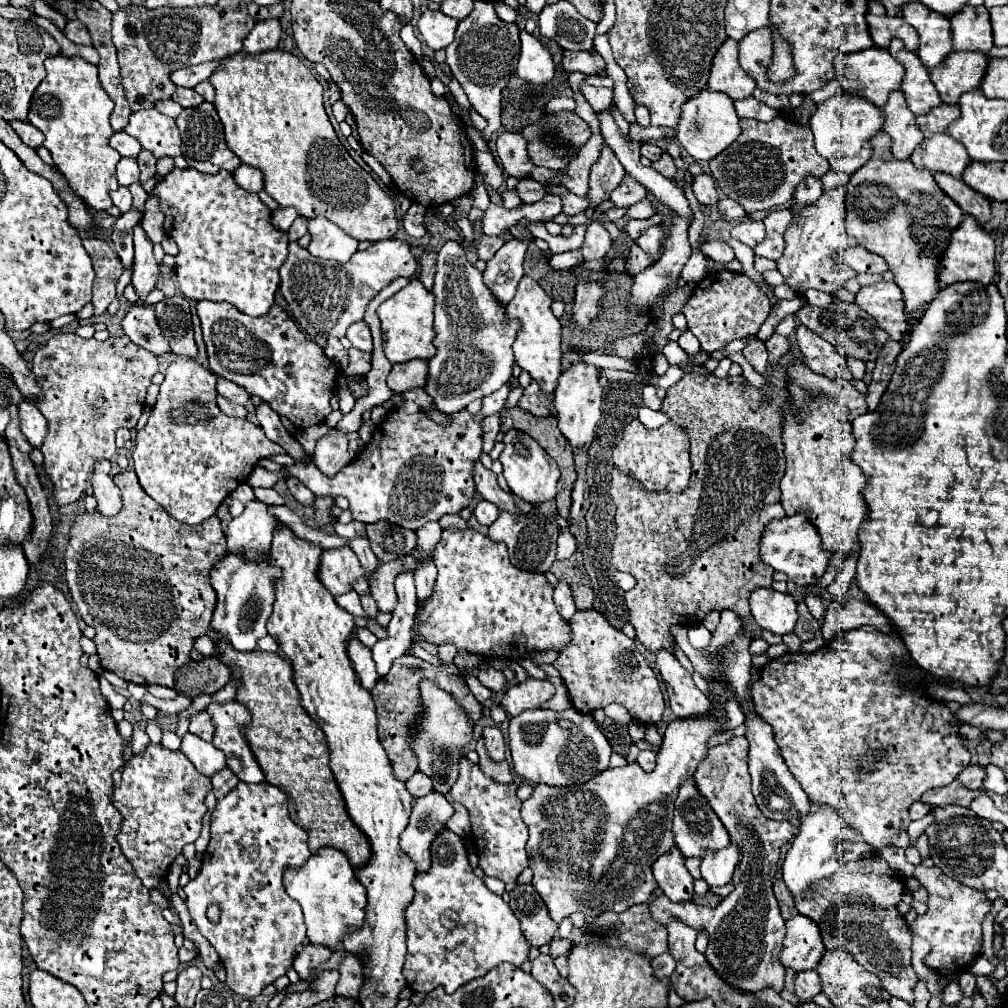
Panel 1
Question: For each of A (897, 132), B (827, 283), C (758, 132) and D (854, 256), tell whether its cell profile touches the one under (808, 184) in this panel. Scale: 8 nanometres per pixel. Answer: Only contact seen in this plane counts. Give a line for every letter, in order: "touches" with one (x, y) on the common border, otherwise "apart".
A: apart
B: touches (808, 204)
C: touches (802, 179)
D: apart

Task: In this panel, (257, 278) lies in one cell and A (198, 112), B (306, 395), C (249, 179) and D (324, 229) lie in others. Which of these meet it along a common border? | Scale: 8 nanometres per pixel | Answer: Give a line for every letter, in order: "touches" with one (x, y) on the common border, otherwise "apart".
A: touches (210, 173)
B: touches (236, 307)
C: touches (241, 186)
D: apart

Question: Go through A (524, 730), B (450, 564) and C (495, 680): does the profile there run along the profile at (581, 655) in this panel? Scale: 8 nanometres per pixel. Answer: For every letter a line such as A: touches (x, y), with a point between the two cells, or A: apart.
A: touches (581, 710)
B: touches (569, 638)
C: apart

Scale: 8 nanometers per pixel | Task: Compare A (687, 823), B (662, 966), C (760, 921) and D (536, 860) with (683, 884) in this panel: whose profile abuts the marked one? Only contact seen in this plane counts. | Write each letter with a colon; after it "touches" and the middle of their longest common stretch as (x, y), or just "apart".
A: touches (680, 851)
B: apart
C: touches (675, 902)
D: touches (654, 863)

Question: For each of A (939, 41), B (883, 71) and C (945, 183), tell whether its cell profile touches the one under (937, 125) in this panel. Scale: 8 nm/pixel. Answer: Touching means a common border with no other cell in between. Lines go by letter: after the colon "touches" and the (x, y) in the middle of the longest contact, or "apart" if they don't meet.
A: apart
B: apart
C: apart

